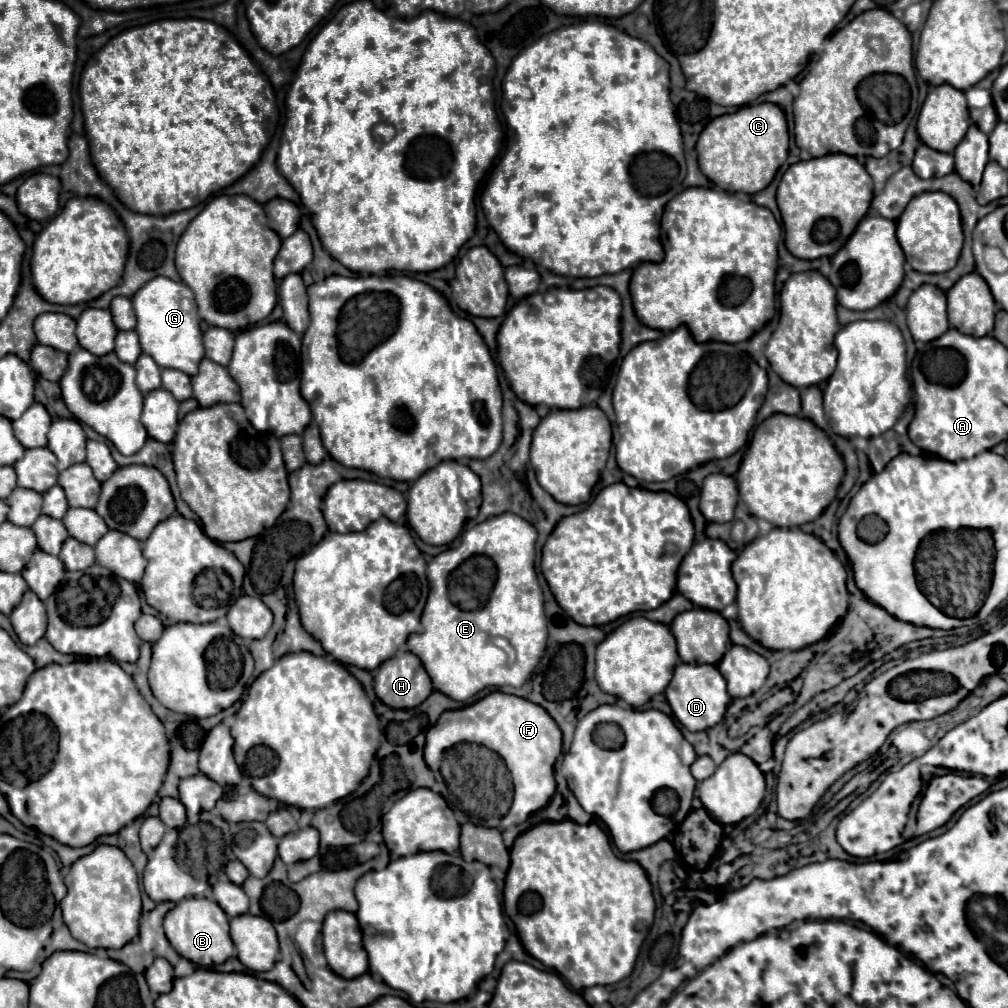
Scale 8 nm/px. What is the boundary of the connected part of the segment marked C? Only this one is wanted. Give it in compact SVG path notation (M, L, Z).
M770 102L744 106L732 114L714 118L698 138L696 152L700 170L726 192L756 194L764 190L776 170L786 162L788 156L788 124L784 112Z

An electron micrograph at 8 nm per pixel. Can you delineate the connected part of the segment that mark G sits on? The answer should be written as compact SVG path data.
M166 276L148 280L134 296L132 306L136 312L136 334L140 338L142 352L152 356L160 368L174 368L188 376L198 372L198 364L204 358L200 316L192 290L184 282L174 282Z

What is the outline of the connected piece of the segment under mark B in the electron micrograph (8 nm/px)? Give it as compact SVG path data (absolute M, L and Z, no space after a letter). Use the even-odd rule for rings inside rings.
M186 898L178 902L164 918L164 932L172 948L198 966L216 966L236 956L236 948L228 934L226 912L208 898Z

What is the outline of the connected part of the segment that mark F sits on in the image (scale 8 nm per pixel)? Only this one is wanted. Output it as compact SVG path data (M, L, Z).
M493 690L470 706L444 712L438 722L428 729L424 748L424 760L430 770L438 776L438 780L442 752L458 742L476 742L498 752L512 774L514 802L510 812L502 818L500 830L506 830L514 824L522 824L530 814L550 802L552 794L556 791L554 765L558 754L562 752L562 732L556 722L548 716L548 712L544 712L544 708L540 708L538 704Z

